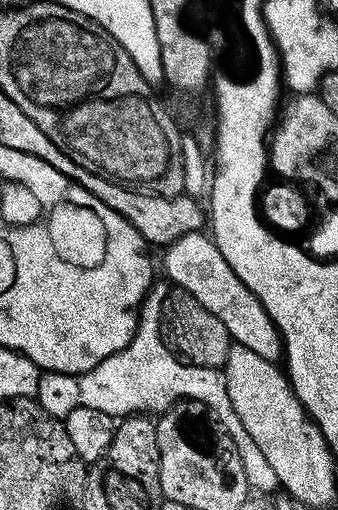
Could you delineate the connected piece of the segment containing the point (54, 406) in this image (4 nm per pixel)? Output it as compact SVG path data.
M160 282L153 283L140 305L136 321L136 333L125 348L110 354L98 366L79 376L67 376L61 372L44 372L38 382L35 399L40 401L45 410L52 416L63 418L75 408L102 410L114 418L127 418L133 414L163 414L169 408L179 405L180 400L201 400L214 415L220 419L226 435L232 439L231 447L240 455L244 473L248 479L249 489L280 488L278 474L266 462L262 450L250 434L246 434L246 426L234 414L234 406L230 402L230 394L224 385L224 377L217 369L200 368L196 364L185 362L171 347L164 345L162 328L162 313L166 308L166 292Z

